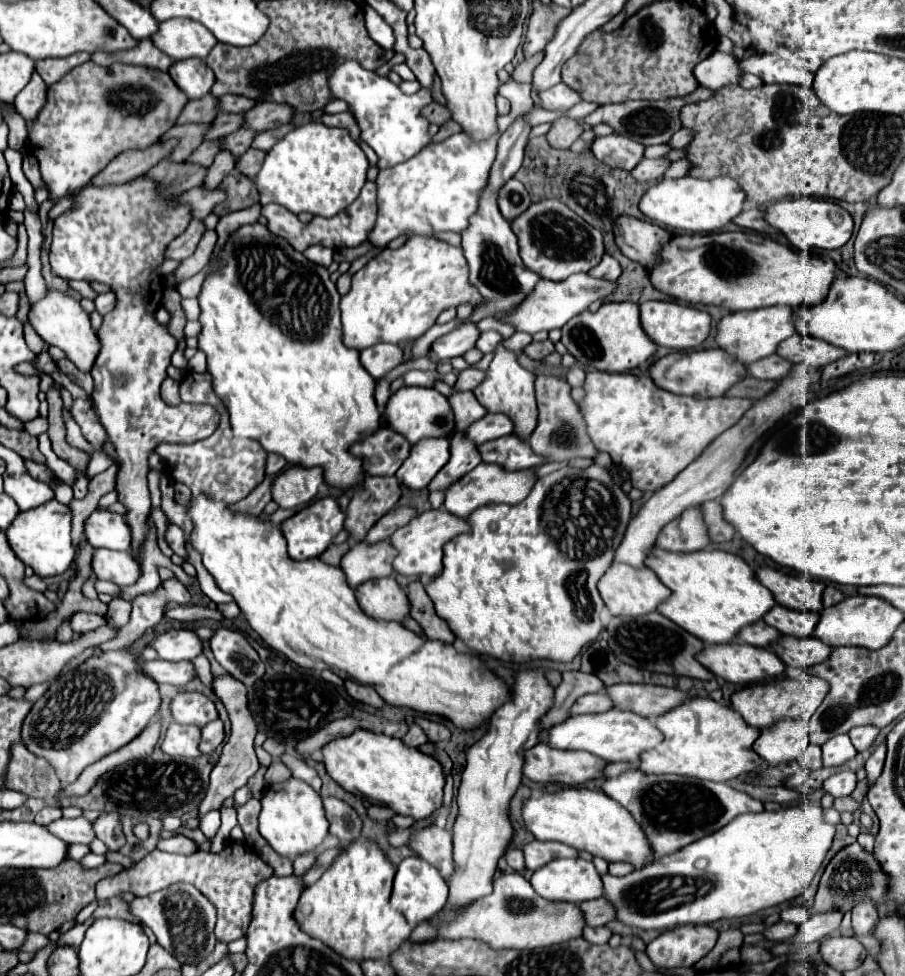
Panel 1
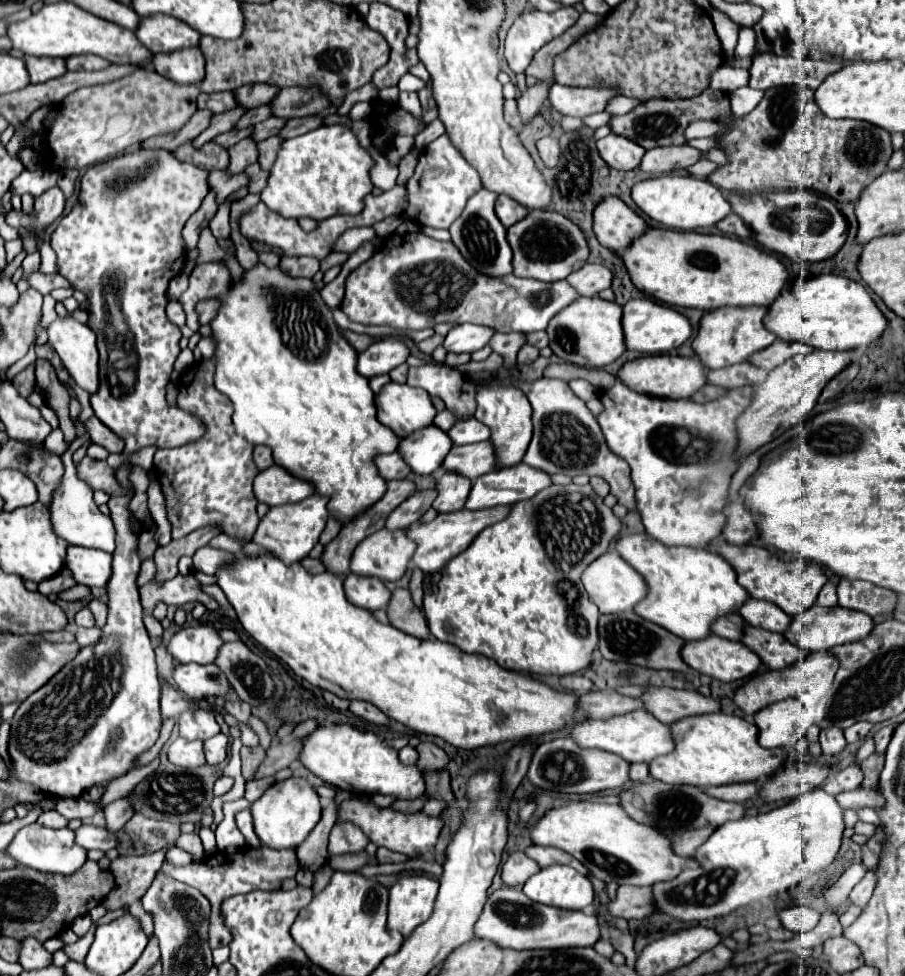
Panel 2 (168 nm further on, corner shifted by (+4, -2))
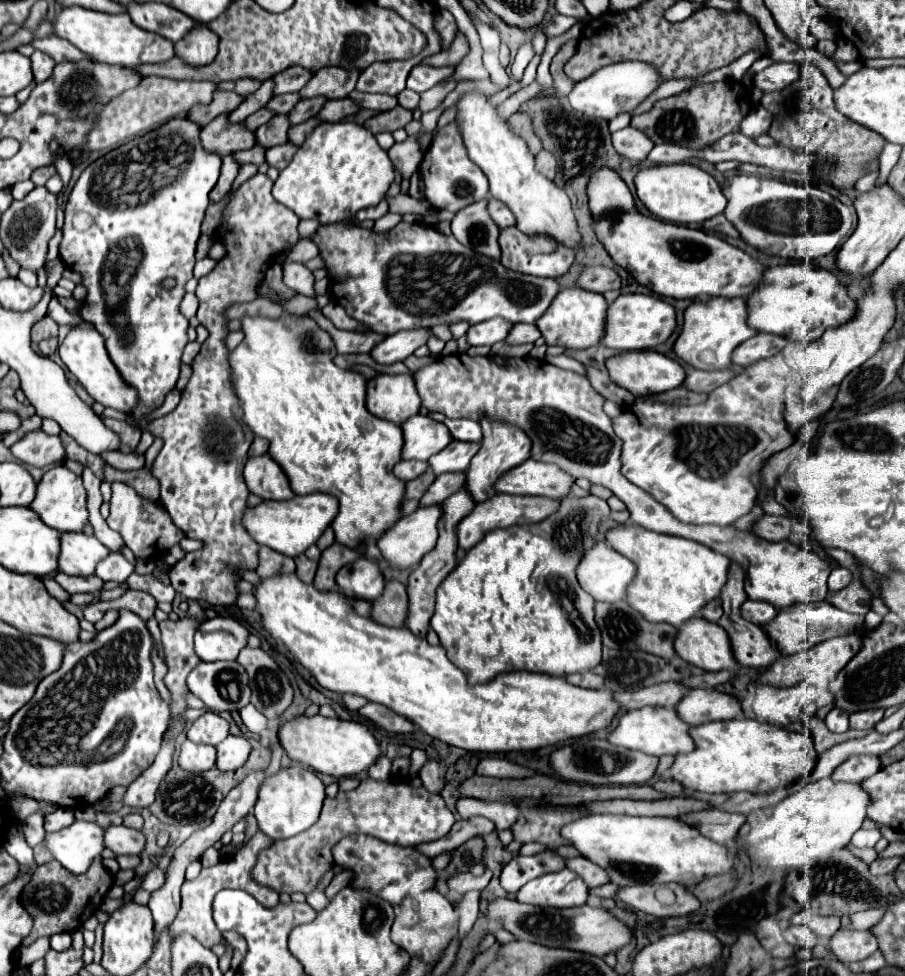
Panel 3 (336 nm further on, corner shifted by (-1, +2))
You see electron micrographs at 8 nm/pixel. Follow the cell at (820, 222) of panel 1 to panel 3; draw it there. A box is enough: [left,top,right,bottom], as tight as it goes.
[724,174,854,260]

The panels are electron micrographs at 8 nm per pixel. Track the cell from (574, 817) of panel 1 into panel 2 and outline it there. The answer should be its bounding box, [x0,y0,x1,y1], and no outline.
[531,802,699,886]

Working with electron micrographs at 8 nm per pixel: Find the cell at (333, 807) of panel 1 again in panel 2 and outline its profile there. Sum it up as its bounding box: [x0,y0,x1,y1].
[329,824,367,856]

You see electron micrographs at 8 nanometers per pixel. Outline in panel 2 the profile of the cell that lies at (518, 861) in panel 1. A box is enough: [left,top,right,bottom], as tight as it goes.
[501,852,539,886]

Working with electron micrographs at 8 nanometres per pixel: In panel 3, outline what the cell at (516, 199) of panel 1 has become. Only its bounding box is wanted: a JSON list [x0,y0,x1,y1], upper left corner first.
[488,198,516,228]

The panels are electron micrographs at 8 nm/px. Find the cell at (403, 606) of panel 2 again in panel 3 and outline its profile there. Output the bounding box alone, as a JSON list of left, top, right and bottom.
[372,580,408,628]

